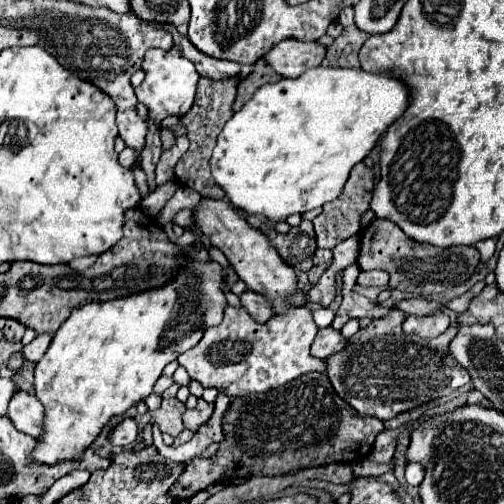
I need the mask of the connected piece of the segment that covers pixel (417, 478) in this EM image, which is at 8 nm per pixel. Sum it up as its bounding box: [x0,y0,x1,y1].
[406,462,424,486]

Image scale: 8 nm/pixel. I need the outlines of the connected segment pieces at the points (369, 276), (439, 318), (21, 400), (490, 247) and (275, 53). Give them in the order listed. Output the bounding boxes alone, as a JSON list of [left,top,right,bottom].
[[356,270,388,288],[404,312,450,338],[6,390,44,438],[476,240,496,262],[266,40,326,78]]

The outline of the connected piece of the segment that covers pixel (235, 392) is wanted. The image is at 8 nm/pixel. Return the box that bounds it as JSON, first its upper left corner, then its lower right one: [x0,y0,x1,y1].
[178,304,326,398]

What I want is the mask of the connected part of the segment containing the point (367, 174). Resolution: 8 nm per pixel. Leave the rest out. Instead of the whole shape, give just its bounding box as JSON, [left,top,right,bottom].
[312,162,374,248]

